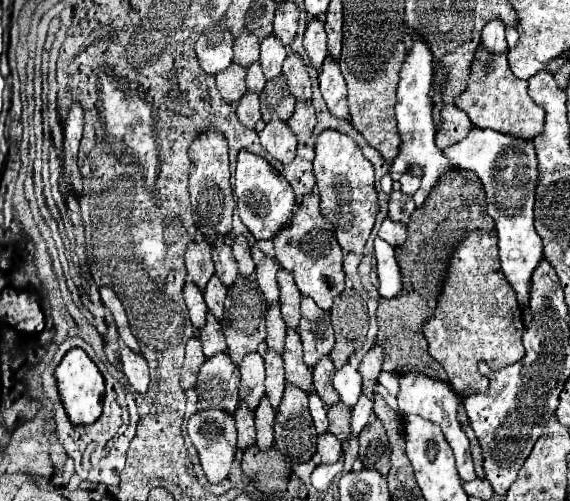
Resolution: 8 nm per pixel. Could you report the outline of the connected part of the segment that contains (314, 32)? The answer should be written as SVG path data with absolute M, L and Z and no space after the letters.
M311 20L307 30L305 30L305 38L303 38L303 48L313 64L315 70L321 70L323 60L327 56L327 38L325 38L325 30L323 30L323 20Z

